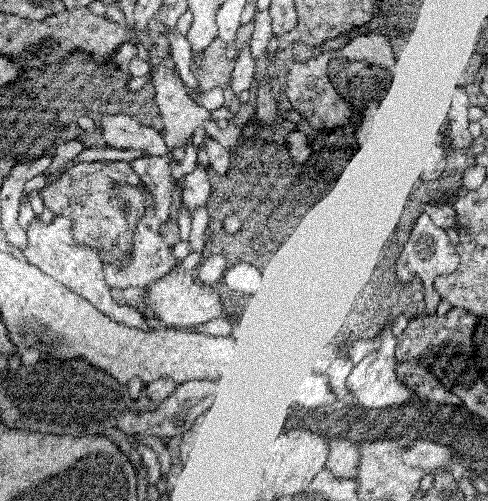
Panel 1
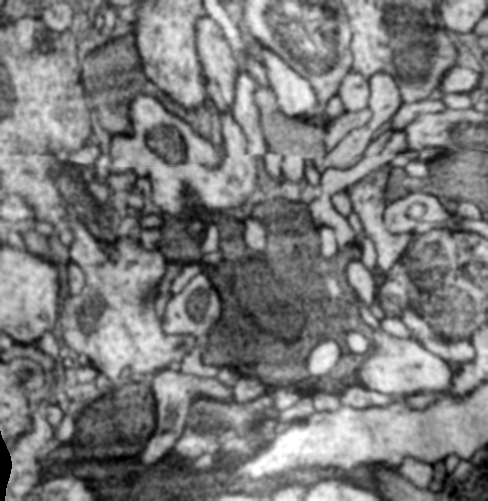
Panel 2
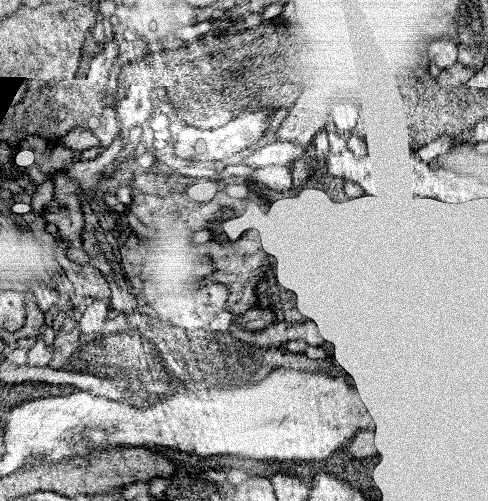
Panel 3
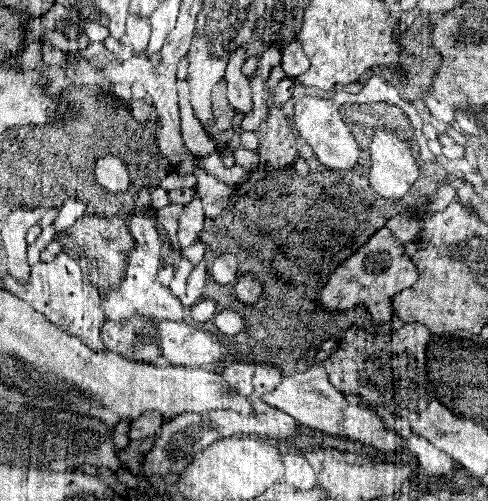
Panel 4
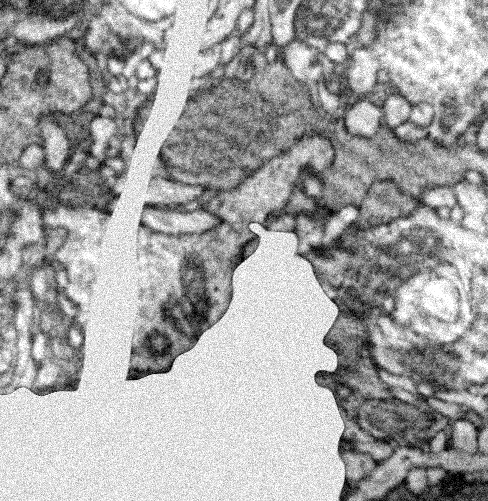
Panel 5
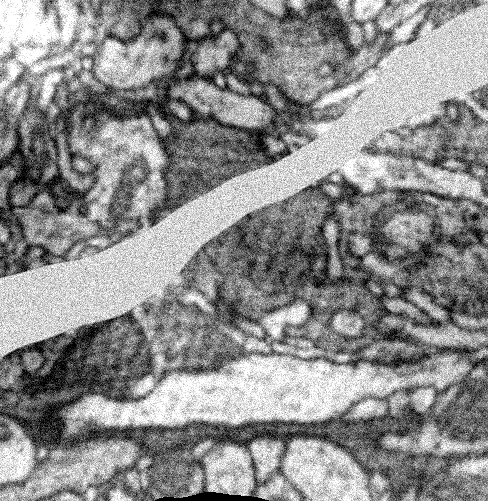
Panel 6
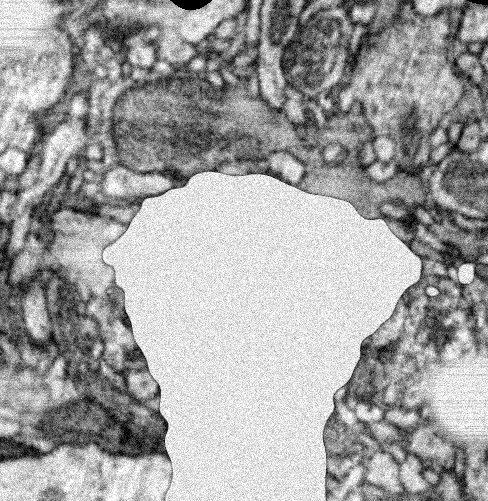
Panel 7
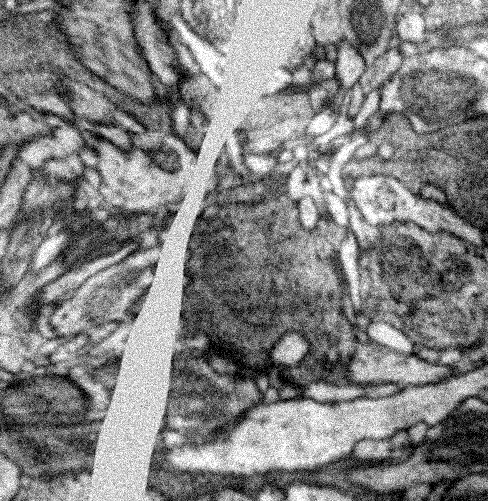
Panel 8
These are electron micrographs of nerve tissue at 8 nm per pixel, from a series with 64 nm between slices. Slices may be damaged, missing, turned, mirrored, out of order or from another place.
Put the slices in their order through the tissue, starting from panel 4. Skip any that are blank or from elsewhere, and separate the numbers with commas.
4, 1, 2, 8, 6, 3, 7, 5

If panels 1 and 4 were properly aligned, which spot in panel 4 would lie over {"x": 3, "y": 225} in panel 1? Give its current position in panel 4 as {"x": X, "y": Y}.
{"x": 8, "y": 268}

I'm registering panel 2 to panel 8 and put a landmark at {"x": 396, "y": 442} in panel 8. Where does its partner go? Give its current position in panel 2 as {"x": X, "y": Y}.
{"x": 433, "y": 468}

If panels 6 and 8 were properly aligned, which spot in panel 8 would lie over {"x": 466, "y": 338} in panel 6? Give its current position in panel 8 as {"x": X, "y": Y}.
{"x": 444, "y": 373}

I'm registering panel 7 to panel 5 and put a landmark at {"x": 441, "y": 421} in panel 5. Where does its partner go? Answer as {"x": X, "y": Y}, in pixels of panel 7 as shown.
{"x": 364, "y": 449}

